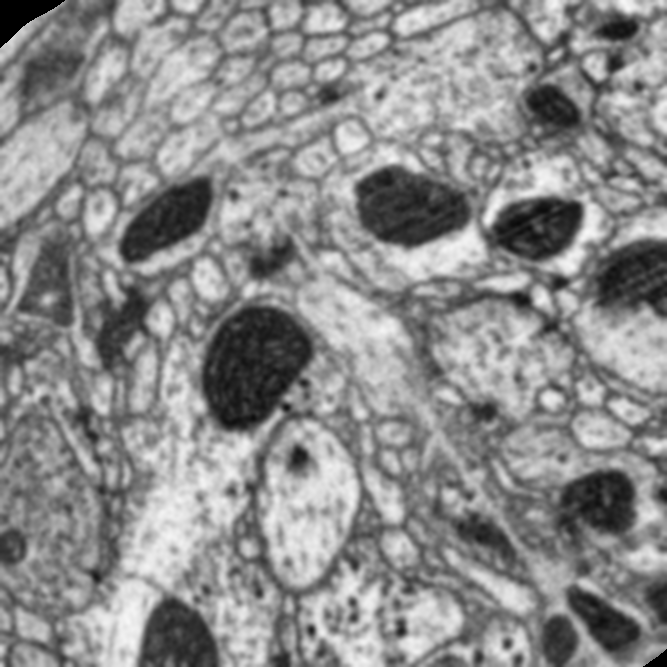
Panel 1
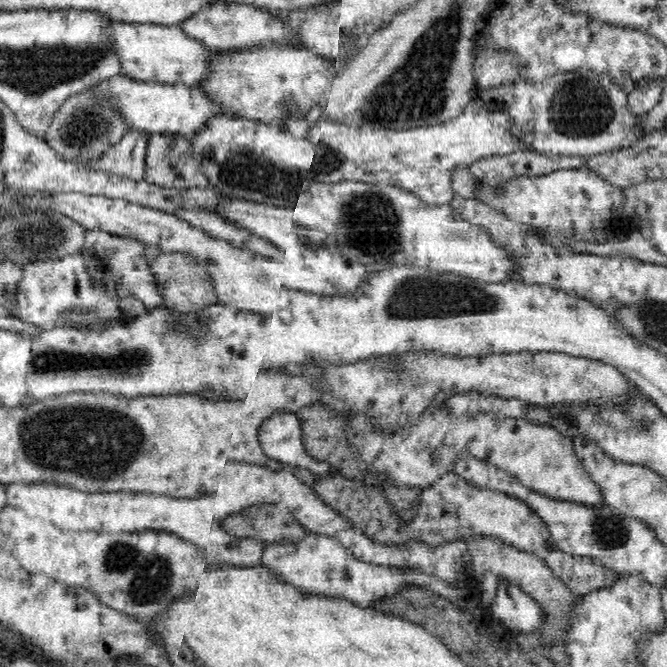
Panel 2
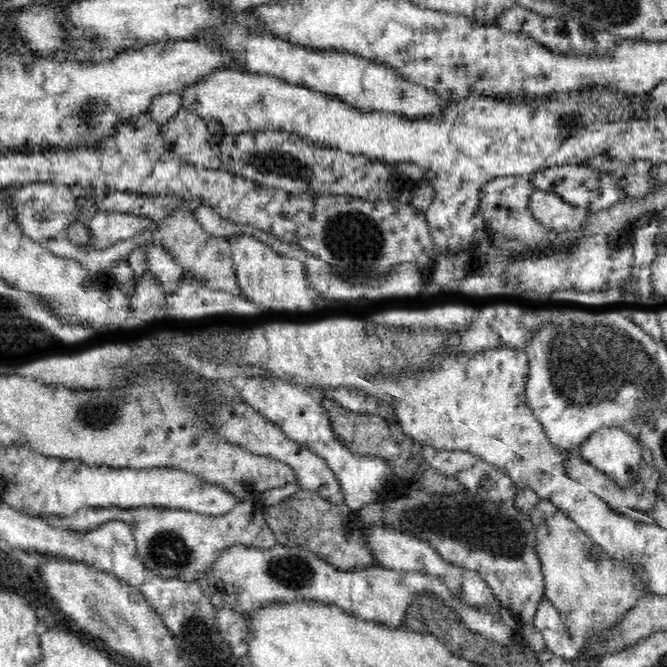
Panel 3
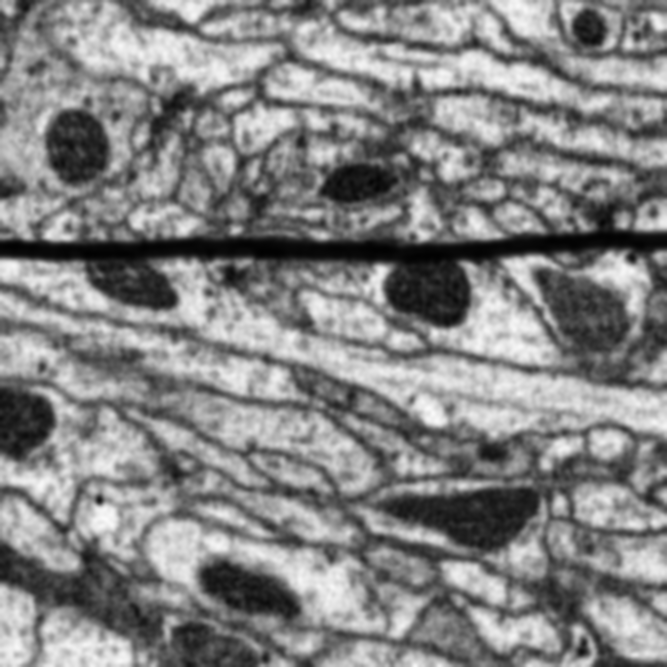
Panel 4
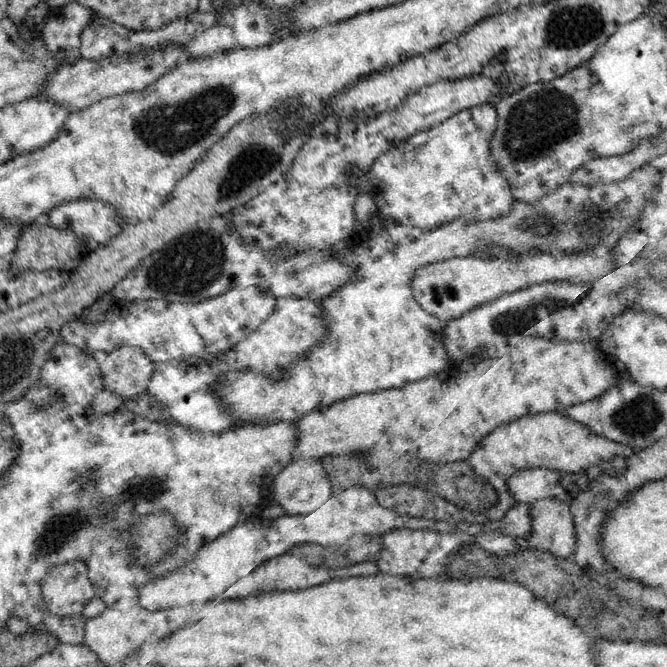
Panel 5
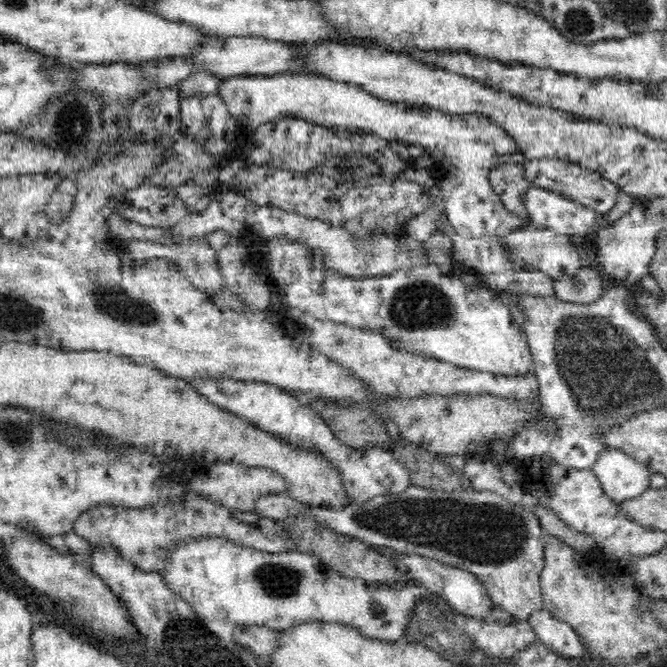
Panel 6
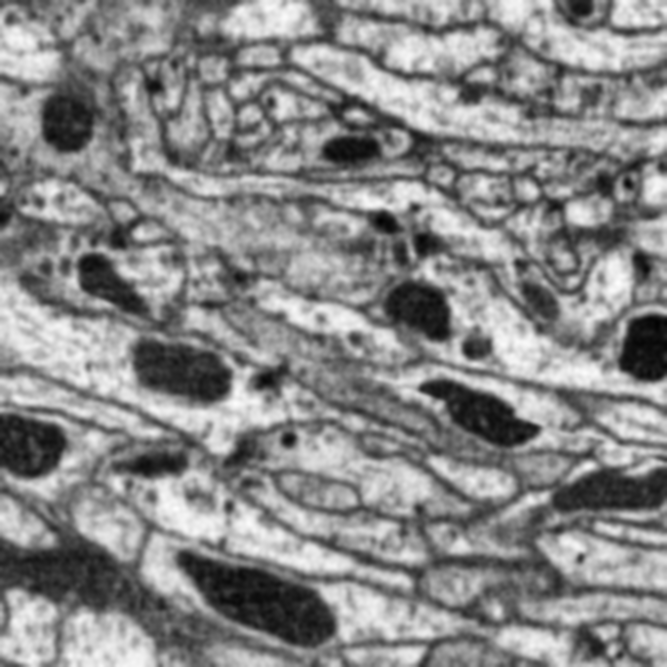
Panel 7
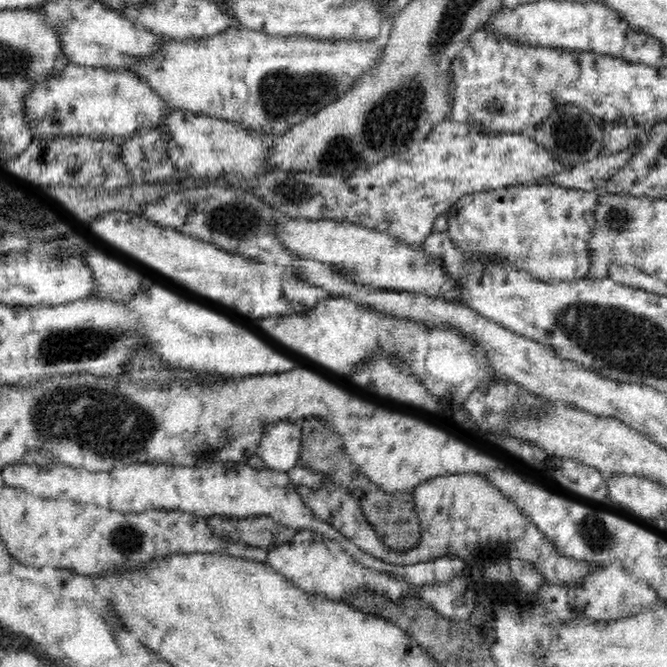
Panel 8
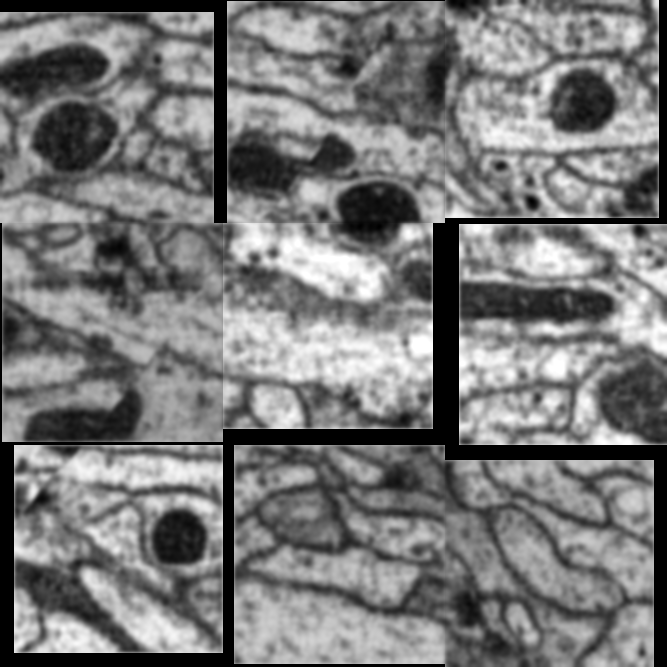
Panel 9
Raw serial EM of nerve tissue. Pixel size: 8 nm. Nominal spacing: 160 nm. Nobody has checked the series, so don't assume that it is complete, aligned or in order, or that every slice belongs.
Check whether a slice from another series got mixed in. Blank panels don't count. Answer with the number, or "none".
1

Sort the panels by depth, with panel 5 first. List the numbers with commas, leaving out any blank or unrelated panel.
5, 8, 2, 9, 3, 6, 4, 7

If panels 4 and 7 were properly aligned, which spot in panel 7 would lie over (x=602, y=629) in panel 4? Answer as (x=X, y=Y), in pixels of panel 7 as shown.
(x=616, y=642)

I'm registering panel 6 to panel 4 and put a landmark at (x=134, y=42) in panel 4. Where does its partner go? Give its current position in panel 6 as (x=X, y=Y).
(x=134, y=21)

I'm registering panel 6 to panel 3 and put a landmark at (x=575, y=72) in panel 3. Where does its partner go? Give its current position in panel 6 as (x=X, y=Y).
(x=588, y=69)

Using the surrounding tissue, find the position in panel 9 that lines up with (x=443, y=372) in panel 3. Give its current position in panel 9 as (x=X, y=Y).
(x=482, y=384)

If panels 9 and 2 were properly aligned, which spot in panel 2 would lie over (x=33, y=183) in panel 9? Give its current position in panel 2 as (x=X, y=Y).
(x=49, y=173)

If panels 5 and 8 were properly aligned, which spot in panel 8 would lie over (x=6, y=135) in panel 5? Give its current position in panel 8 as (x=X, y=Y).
(x=129, y=20)

